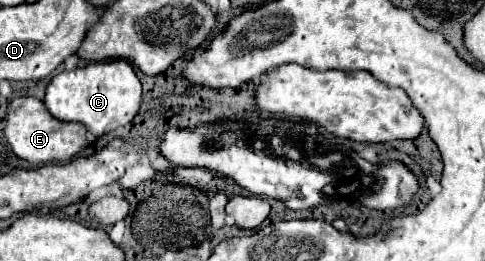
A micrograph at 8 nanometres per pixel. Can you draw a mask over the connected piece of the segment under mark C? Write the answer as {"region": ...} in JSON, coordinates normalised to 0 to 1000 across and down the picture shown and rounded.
{"region":[[[212,234],[159,257],[151,272],[130,272],[113,287],[89,379],[93,410],[122,464],[159,464],[179,487],[192,517],[216,517],[241,487],[262,479],[287,425],[291,395],[291,318],[266,234]]]}

